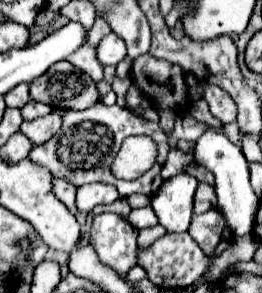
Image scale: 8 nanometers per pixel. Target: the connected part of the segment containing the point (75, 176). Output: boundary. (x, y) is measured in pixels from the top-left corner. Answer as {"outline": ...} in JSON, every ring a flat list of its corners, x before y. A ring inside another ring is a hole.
{"outline":[[97,102,91,108,81,110,81,112,69,110,63,116,61,130,49,142,45,142,41,146,33,146,29,158,35,164,43,164,45,168,49,168,55,178,63,178,77,188,83,184,89,184,89,182,105,182,105,184,113,184,121,196,129,196,133,192,153,196,161,186,161,184,153,184,153,180,159,176,159,172,167,160,167,154,169,154,167,134,161,130,161,126,157,122,149,122,143,116,131,112,129,108,121,108,119,104,105,106,105,104],[127,136,151,136,153,142,157,144,157,150,159,150,159,158,153,164,153,168,147,174,143,174,141,178,131,180,131,182,117,180,109,170,115,154,119,152,123,138,127,138]]}

